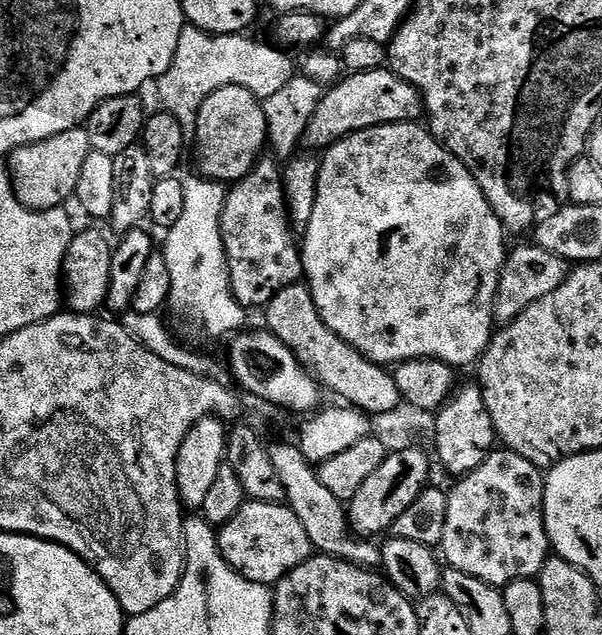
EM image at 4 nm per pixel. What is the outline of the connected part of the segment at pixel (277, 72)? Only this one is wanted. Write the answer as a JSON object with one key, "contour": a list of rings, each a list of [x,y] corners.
{"contour":[[[184,24],[173,61],[166,73],[155,83],[157,97],[162,105],[160,108],[177,120],[184,142],[194,142],[200,107],[217,89],[248,89],[259,100],[264,101],[296,76],[296,62],[294,65],[286,52],[248,37],[244,34],[213,35],[191,24]]]}

